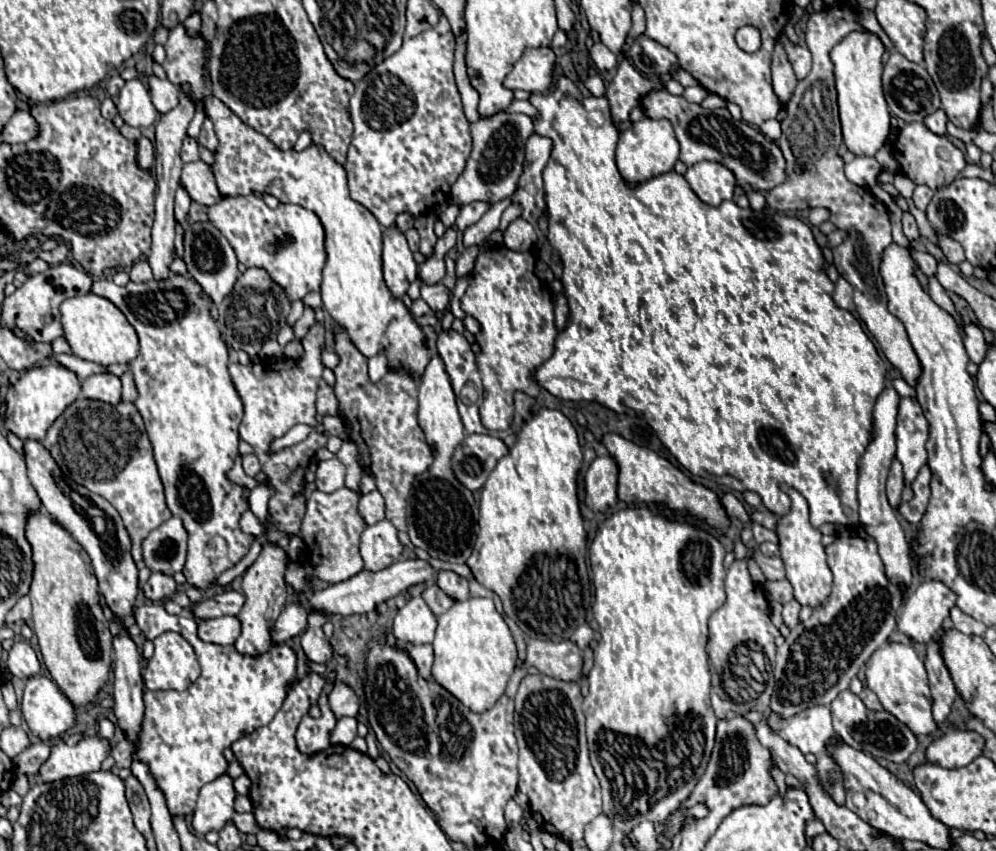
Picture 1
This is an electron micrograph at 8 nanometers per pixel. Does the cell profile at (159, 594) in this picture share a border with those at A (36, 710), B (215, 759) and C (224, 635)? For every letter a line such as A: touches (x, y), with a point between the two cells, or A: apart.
A: apart
B: touches (154, 601)
C: apart

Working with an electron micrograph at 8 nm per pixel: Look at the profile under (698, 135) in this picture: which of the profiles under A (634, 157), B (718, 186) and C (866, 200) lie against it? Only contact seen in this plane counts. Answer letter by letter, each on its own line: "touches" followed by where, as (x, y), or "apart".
A: touches (673, 130)
B: touches (722, 165)
C: touches (784, 168)

